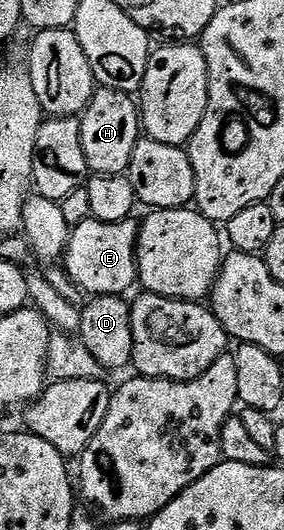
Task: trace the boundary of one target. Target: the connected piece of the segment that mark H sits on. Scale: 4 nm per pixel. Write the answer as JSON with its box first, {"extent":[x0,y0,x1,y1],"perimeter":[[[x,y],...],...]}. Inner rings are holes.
{"extent":[79,88,141,177],"perimeter":[[[96,88],[93,99],[79,117],[79,126],[81,127],[81,151],[85,151],[88,170],[101,177],[117,177],[126,174],[133,159],[133,151],[141,140],[141,109],[136,98],[129,93]]]}

